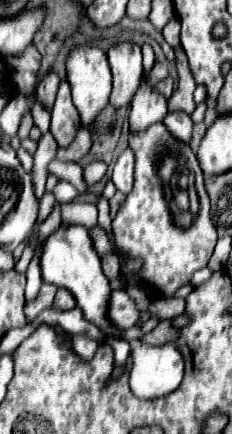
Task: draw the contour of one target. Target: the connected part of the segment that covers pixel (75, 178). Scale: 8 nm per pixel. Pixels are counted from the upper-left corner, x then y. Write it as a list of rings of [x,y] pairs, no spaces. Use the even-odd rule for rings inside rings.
[[[57,159],[51,161],[48,166],[48,175],[54,174],[59,179],[71,183],[79,194],[87,191],[88,186],[83,179],[83,168],[78,163],[62,162]]]

